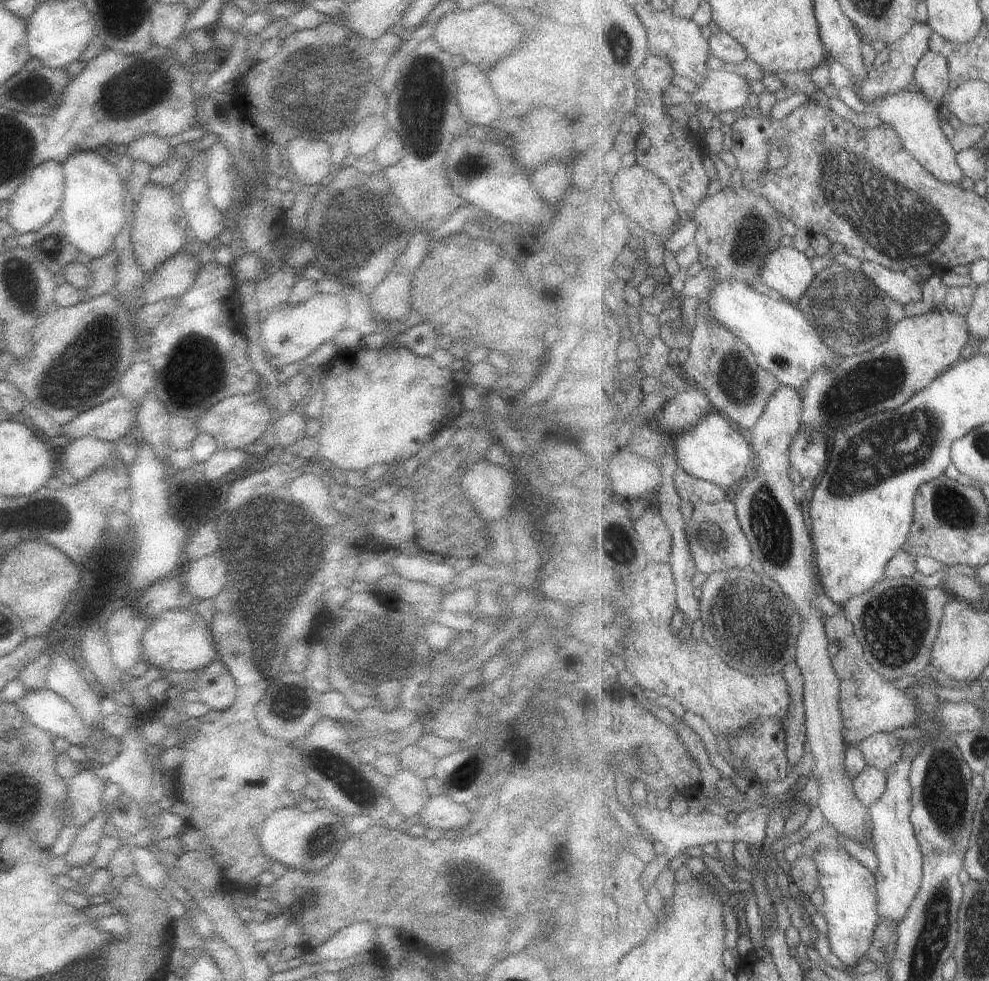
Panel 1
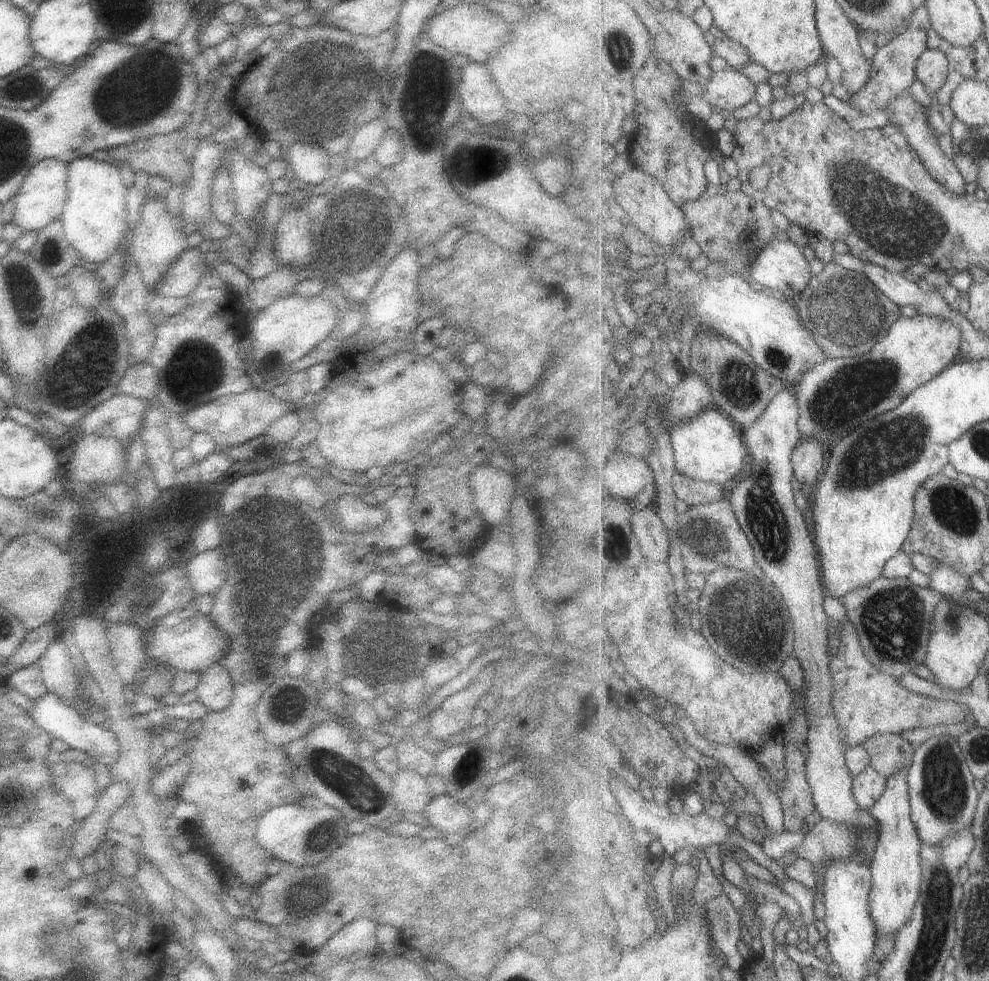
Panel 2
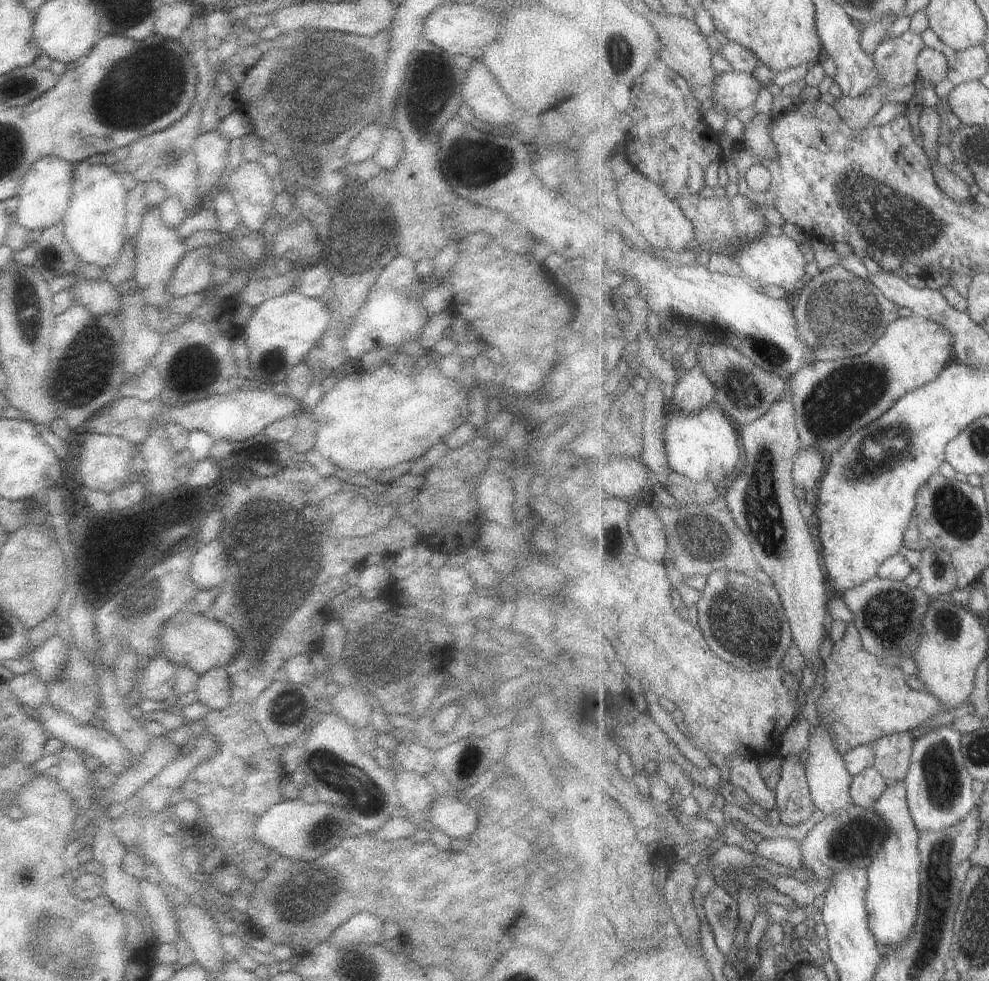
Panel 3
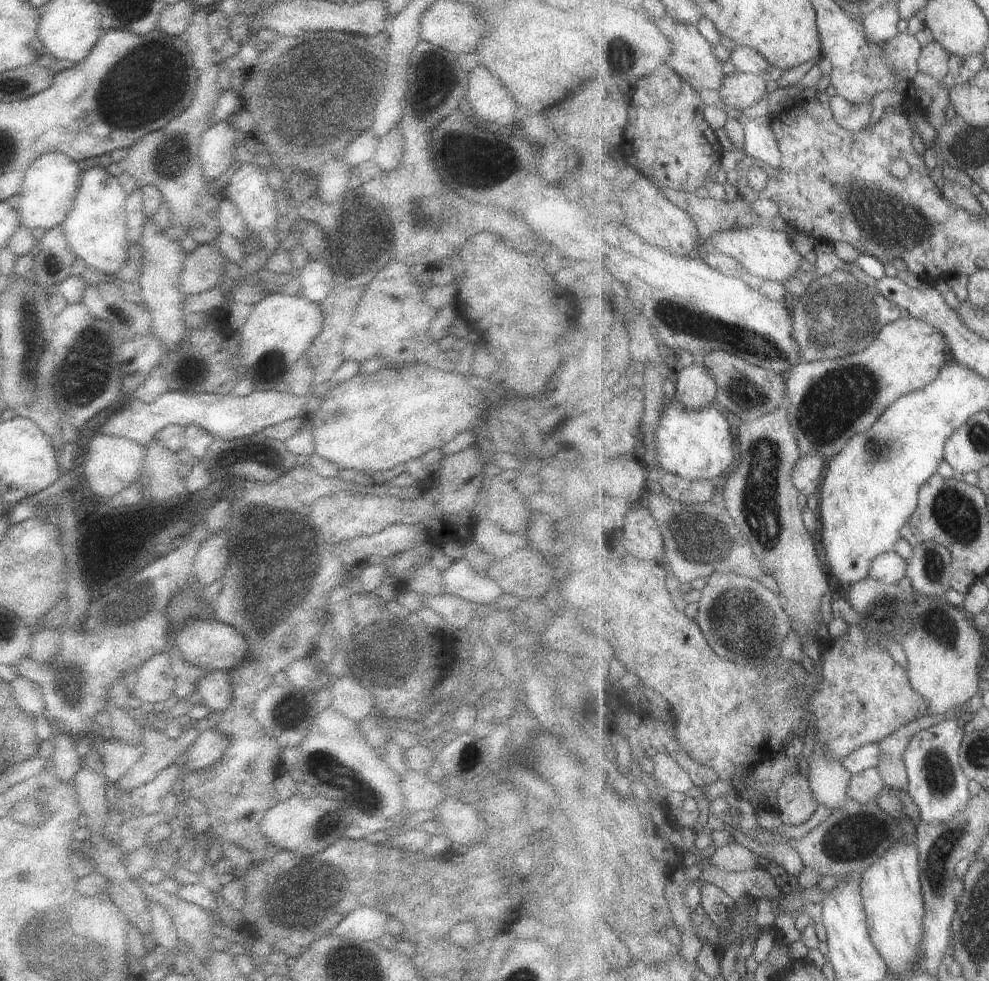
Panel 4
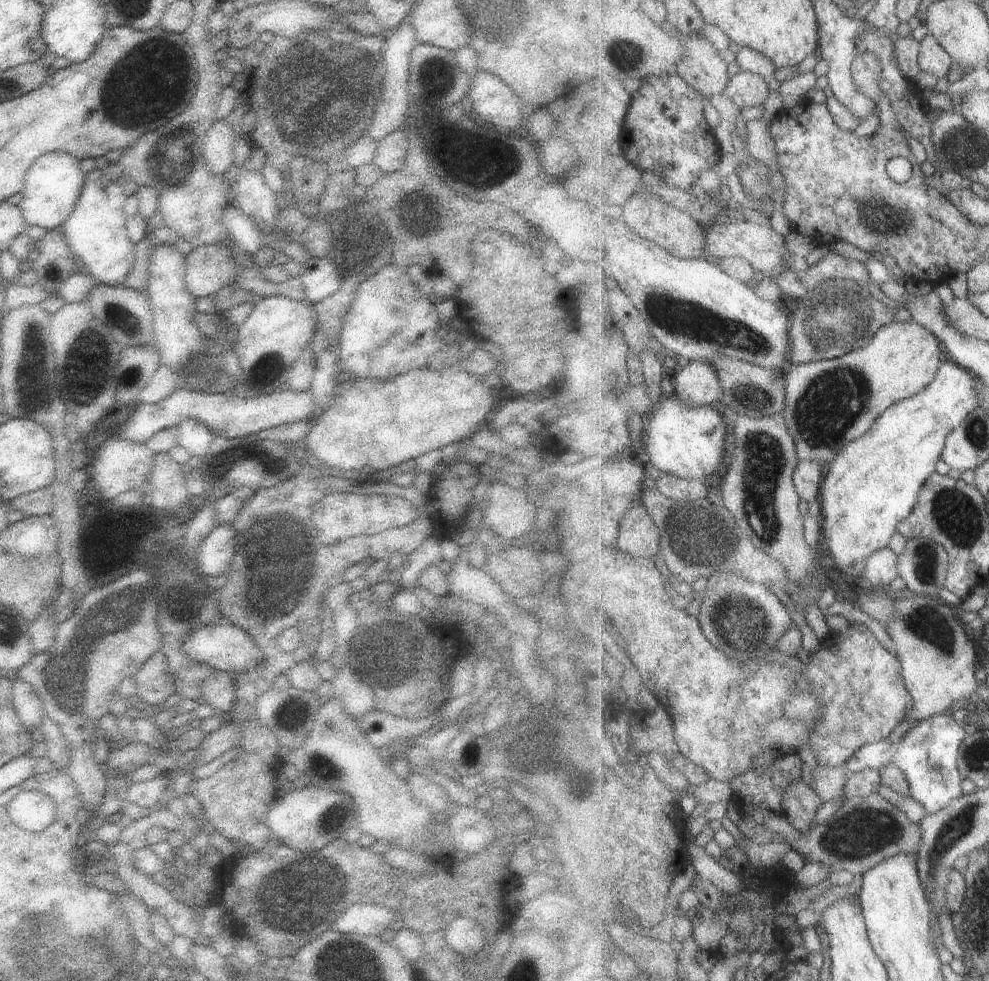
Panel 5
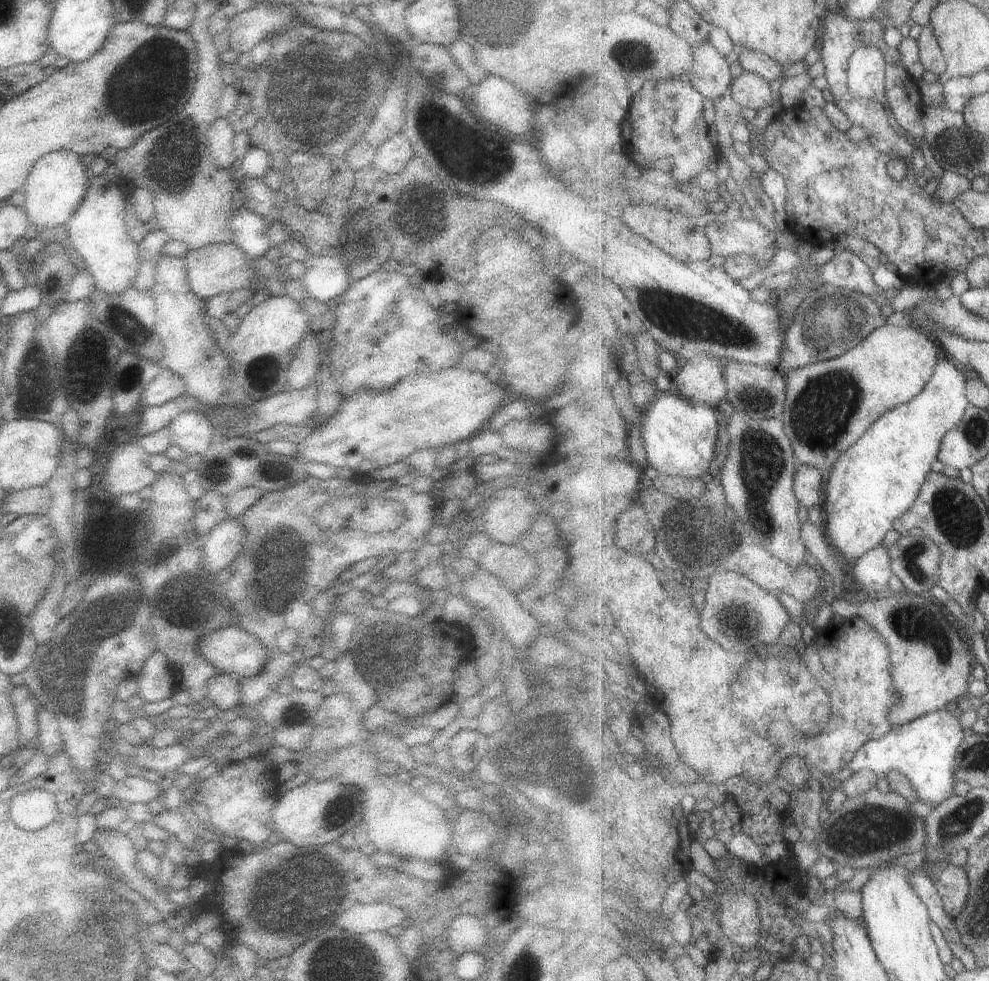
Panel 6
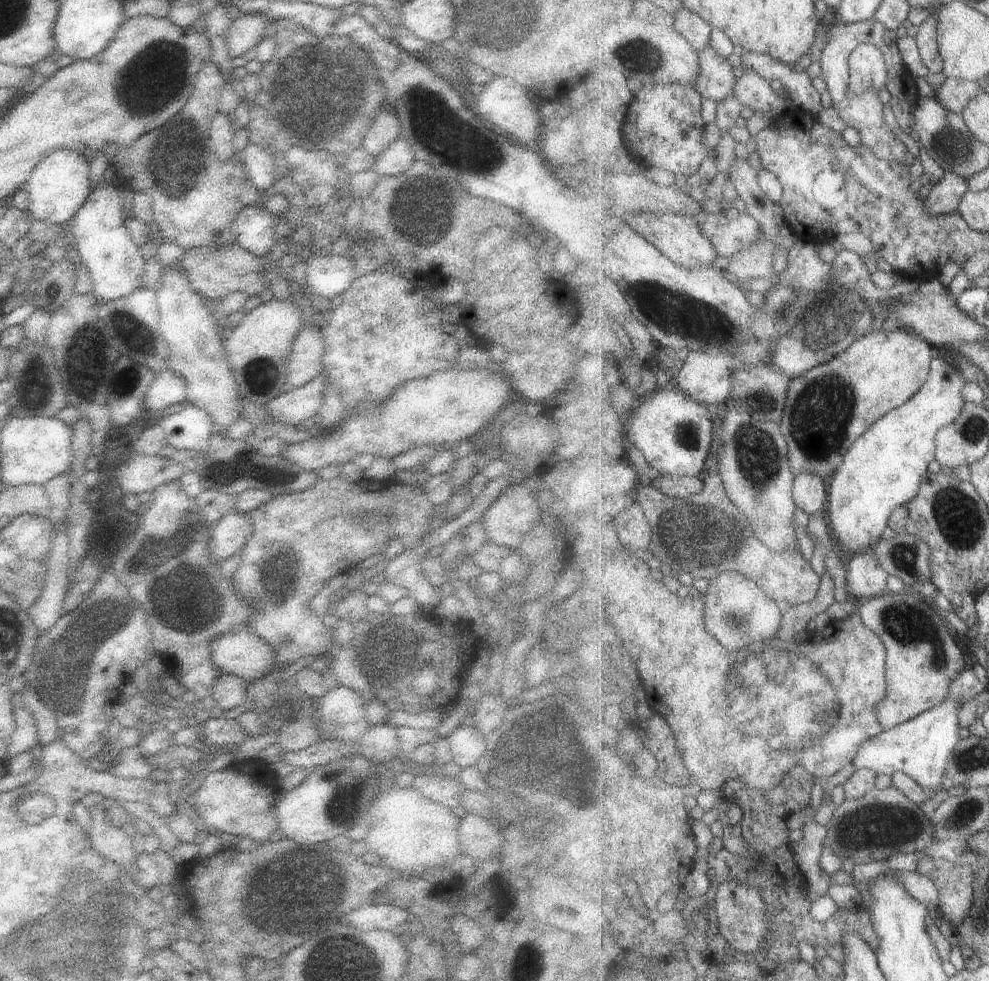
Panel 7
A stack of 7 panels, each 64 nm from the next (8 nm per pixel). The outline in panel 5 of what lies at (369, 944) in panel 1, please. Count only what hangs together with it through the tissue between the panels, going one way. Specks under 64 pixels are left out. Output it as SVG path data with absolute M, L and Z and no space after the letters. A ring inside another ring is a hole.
M355 904L349 906L333 924L341 934L359 934L359 936L381 936L383 930L397 920L397 914L389 908L373 904Z

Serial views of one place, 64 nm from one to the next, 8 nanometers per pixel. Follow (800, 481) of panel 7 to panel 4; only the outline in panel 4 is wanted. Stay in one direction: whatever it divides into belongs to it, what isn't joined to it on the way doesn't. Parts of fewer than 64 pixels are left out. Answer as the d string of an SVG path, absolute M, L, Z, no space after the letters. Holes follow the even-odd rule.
M819 453L803 455L797 461L792 474L793 482L797 485L799 492L807 498L819 492L827 469L827 461Z

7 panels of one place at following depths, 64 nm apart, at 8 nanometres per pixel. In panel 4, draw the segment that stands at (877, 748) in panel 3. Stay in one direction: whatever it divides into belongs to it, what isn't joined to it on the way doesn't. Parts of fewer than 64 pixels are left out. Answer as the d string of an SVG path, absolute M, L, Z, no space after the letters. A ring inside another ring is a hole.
M960 710L935 714L923 715L920 719L914 720L899 731L895 731L887 738L880 740L882 757L877 768L881 773L882 780L886 782L887 789L908 790L908 770L904 759L904 752L909 746L911 739L922 730L928 729L940 722L951 720L957 716Z

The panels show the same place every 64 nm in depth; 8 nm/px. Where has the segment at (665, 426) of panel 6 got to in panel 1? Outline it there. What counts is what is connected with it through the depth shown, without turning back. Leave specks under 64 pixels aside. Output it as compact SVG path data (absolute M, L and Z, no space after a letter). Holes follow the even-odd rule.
M712 410L705 415L692 429L675 435L678 465L689 474L714 482L731 490L745 478L749 470L753 470L753 458L757 456L753 444L748 440L746 432L739 432L729 422L729 417Z

